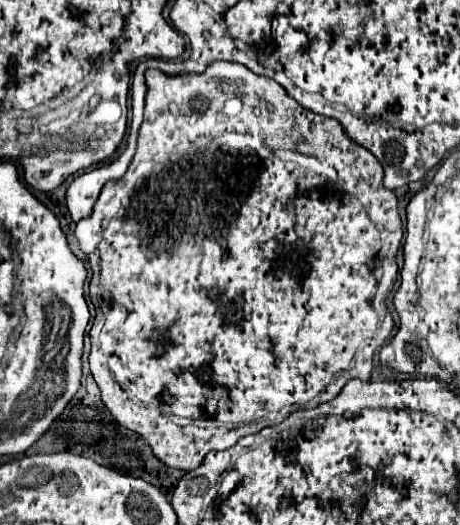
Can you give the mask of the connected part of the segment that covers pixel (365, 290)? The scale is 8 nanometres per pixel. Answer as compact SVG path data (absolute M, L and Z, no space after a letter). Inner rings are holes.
M212 62L200 74L182 72L176 76L148 68L144 72L144 78L146 78L146 88L148 88L144 120L142 120L142 126L138 132L138 148L136 148L136 154L132 158L128 172L122 176L120 182L108 182L102 188L90 218L84 218L82 222L76 224L76 238L80 242L82 252L88 256L92 266L96 266L98 260L102 266L100 282L98 282L98 301L93 298L94 305L99 305L100 302L100 309L97 312L102 315L96 315L89 333L92 347L90 370L92 370L94 382L100 388L100 398L102 398L104 406L108 408L108 412L112 414L112 418L120 426L136 432L152 448L152 454L160 462L164 462L168 468L190 472L202 464L202 460L208 452L226 450L226 448L234 446L242 436L252 434L252 428L248 422L258 422L258 420L270 418L272 414L278 414L286 406L302 406L302 404L310 402L334 380L334 376L338 372L348 370L348 366L349 369L354 368L354 374L360 380L369 380L373 369L374 353L389 340L394 328L393 317L387 308L380 306L381 322L380 316L376 312L378 306L374 308L374 296L376 296L380 278L384 274L382 262L378 262L378 258L380 258L382 244L388 244L384 248L394 250L394 256L396 256L396 250L402 240L402 224L400 224L400 216L396 212L398 210L396 194L394 194L394 190L388 190L388 188L382 190L382 166L372 156L372 152L368 152L358 142L350 140L338 120L328 118L328 116L320 116L320 114L314 114L314 112L302 108L274 80L266 80L266 76L256 76L250 70L246 70L242 64L230 64L230 62ZM275 122L276 127L282 122L286 129L287 122L298 122L298 134L292 138L295 143L298 143L295 149L299 148L300 153L294 153L292 156L294 156L294 161L299 161L301 166L294 164L294 162L282 162L280 158L276 158L272 150L280 148L275 145L258 150L259 147L266 147L266 131L272 131L272 125ZM342 186L350 188L348 192L352 192L352 194L346 194L346 190L342 190ZM100 350L106 356L106 364L100 358ZM244 358L246 358L246 368L242 364ZM232 424L244 424L244 426L236 426L232 430L202 428L202 426L232 426Z

